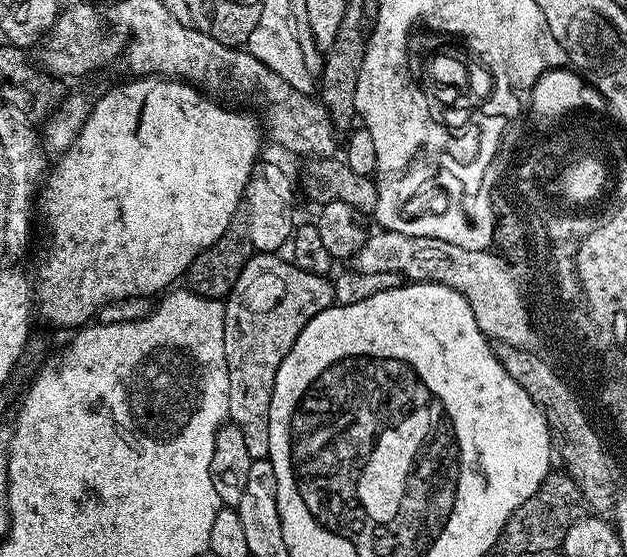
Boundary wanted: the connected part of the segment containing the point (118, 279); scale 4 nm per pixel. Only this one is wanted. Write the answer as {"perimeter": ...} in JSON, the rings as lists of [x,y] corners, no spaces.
{"perimeter":[[[140,77],[130,79],[127,85],[118,85],[115,89],[108,90],[99,101],[95,100],[91,104],[90,114],[77,139],[57,158],[58,166],[55,169],[53,166],[46,173],[40,190],[40,217],[41,220],[42,217],[46,220],[50,246],[46,249],[46,258],[38,265],[38,305],[52,324],[63,325],[69,331],[74,331],[93,322],[104,303],[129,297],[153,298],[154,293],[161,294],[169,290],[175,284],[173,281],[177,277],[179,280],[190,268],[196,255],[212,247],[212,243],[216,243],[216,239],[220,239],[220,235],[224,235],[226,228],[239,216],[246,184],[254,166],[260,161],[258,152],[262,149],[264,129],[257,116],[249,117],[246,113],[225,109],[218,101],[221,100],[203,95],[195,86],[185,81],[168,77]]]}

